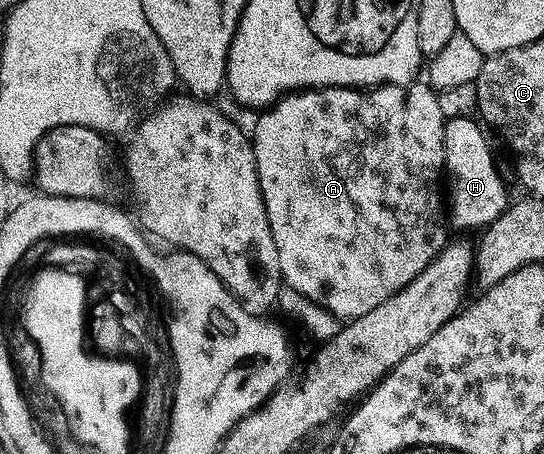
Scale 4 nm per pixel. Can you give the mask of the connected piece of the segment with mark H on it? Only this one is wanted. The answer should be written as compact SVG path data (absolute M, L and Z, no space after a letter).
M456 118L446 125L446 171L448 220L462 232L485 230L494 224L512 203L506 184L498 173L487 129L477 119Z

